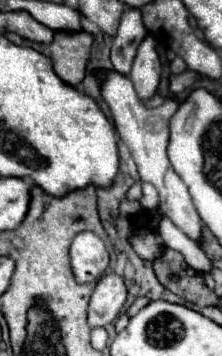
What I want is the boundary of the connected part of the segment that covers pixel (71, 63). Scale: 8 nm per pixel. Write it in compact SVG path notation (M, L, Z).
M85 30L57 32L51 44L35 44L35 48L53 60L55 72L57 76L61 76L61 80L75 86L85 76L85 64L89 58L91 42L93 36Z

